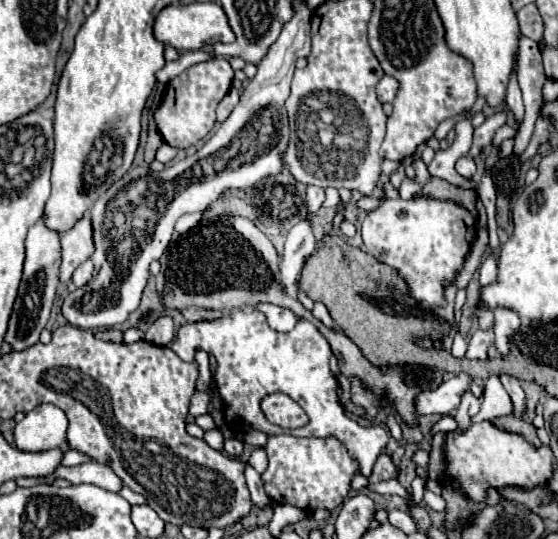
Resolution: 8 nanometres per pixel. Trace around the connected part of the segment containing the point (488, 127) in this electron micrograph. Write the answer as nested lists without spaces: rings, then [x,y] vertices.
[[[500,111],[500,113],[494,113],[492,117],[488,117],[478,129],[474,129],[474,143],[472,143],[472,149],[468,155],[476,159],[480,155],[480,151],[492,143],[496,129],[500,129],[504,123],[506,123],[506,113]]]

